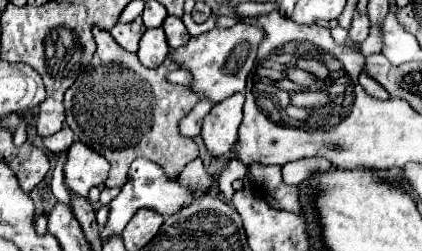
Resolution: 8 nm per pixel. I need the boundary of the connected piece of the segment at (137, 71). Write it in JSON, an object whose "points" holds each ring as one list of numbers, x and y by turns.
{"points":[[93,27,91,31,97,51,85,67,85,73,81,73,81,77,77,77,77,81,65,91,63,103,67,127,79,141,101,153,111,163,105,181,107,187,123,187,129,167,137,157,157,163,165,173,169,173,169,179,177,179,183,167,199,155,193,139,181,137,177,127,199,101,197,95,183,85,167,83,165,75,177,69,171,59,165,59,157,69,147,69,139,63,135,53,121,49,109,31,99,27]]}

